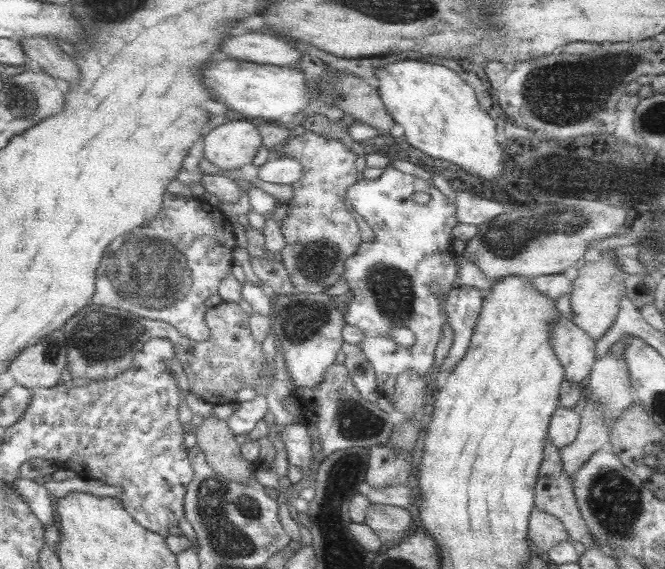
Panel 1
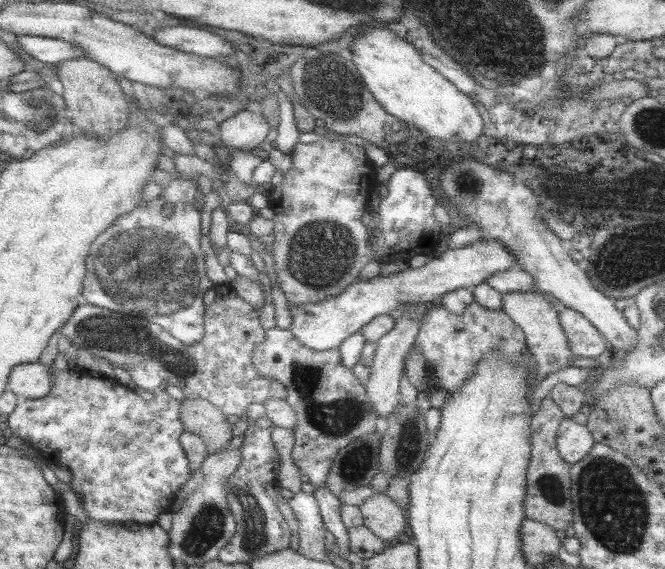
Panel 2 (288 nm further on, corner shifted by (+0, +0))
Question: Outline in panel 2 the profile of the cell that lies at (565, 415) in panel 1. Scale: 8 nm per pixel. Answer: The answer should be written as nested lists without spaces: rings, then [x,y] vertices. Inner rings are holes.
[[[567,418],[559,428],[559,450],[565,462],[579,464],[583,462],[593,448],[597,446],[597,440],[593,436],[593,430],[589,426],[577,424],[571,418]]]

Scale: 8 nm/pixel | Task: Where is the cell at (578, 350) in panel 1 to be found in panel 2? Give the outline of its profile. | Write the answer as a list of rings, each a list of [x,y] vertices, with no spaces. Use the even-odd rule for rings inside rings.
[[[511,292],[503,296],[503,310],[507,312],[507,316],[511,316],[519,324],[519,328],[527,336],[529,350],[539,364],[537,382],[545,380],[547,374],[551,372],[567,368],[569,362],[575,360],[575,354],[569,350],[569,338],[561,324],[561,312],[555,308],[553,300],[543,298],[539,292]]]

